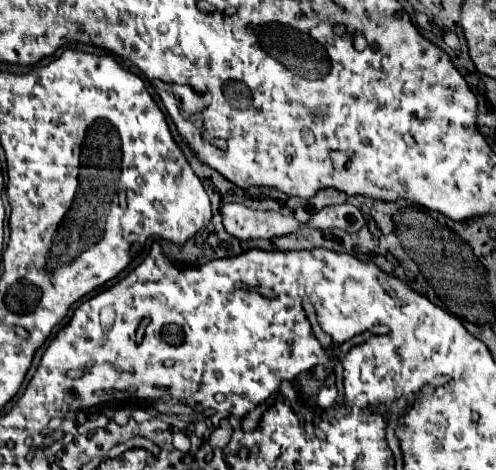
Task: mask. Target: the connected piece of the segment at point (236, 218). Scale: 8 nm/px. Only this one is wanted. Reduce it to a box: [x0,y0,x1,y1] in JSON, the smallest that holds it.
[221,204,299,240]

